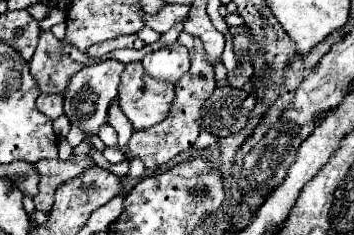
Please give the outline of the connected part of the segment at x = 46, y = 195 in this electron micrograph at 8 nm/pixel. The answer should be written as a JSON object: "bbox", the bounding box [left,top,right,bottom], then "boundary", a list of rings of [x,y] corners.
{"bbox":[33,154,95,214],"boundary":[[[85,154],[73,156],[73,158],[65,160],[65,162],[63,160],[41,160],[41,164],[35,164],[35,168],[37,168],[39,176],[41,176],[39,194],[33,198],[35,208],[49,214],[49,210],[53,208],[53,202],[55,202],[55,190],[63,182],[67,182],[67,180],[87,172],[89,168],[93,168],[93,164],[95,162],[93,162],[93,158],[89,154],[87,156]]]}

